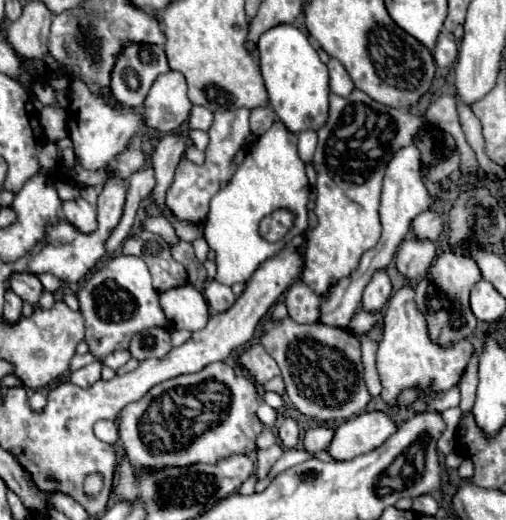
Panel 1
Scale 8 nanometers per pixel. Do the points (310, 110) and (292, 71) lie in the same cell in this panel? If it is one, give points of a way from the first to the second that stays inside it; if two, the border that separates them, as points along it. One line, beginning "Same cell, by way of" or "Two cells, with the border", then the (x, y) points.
Same cell, by way of (307, 103), (304, 73)

